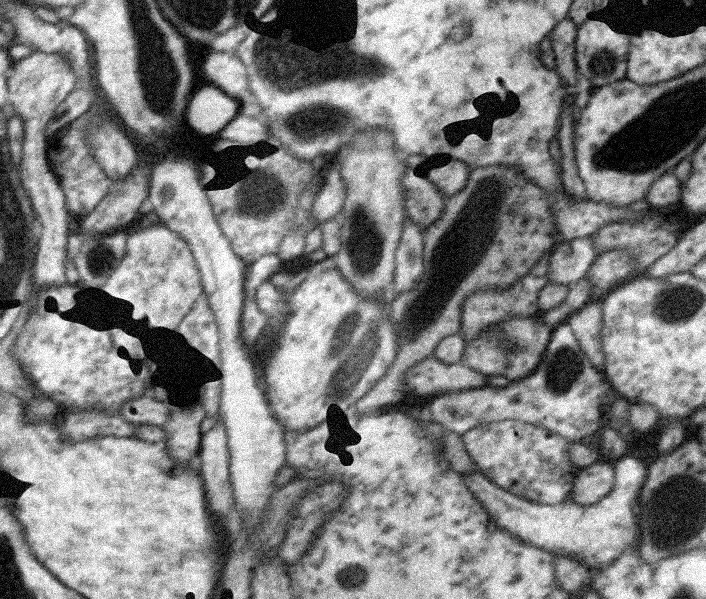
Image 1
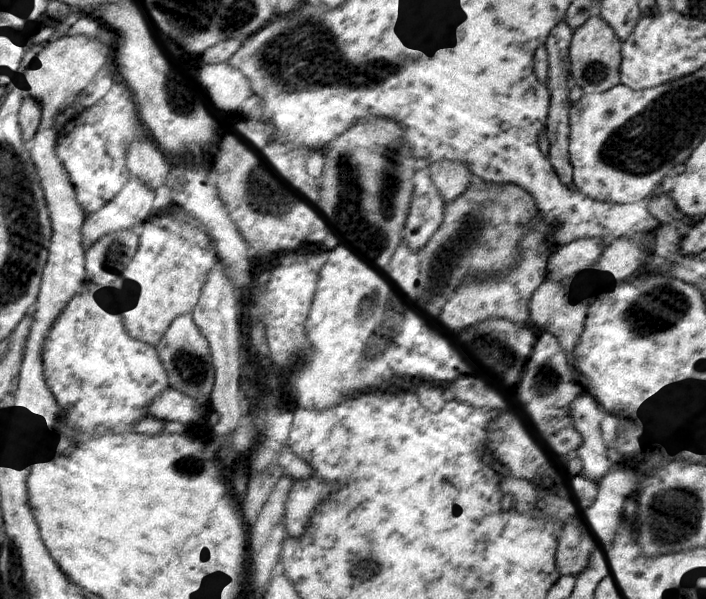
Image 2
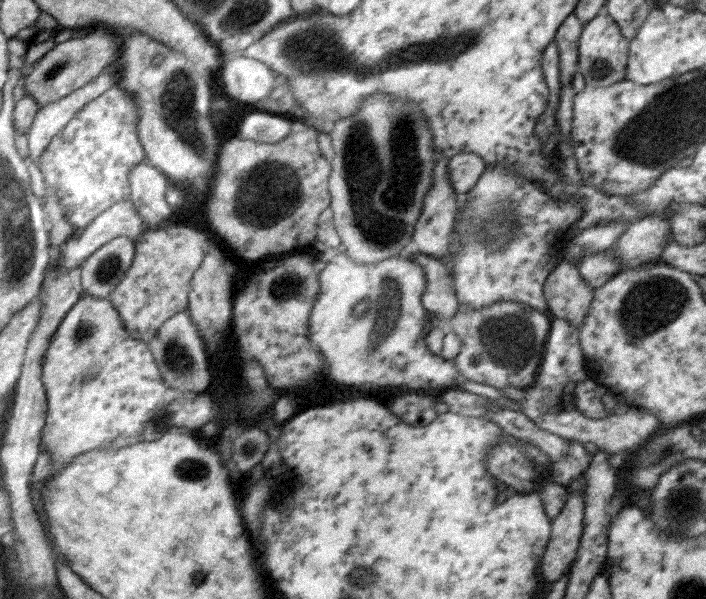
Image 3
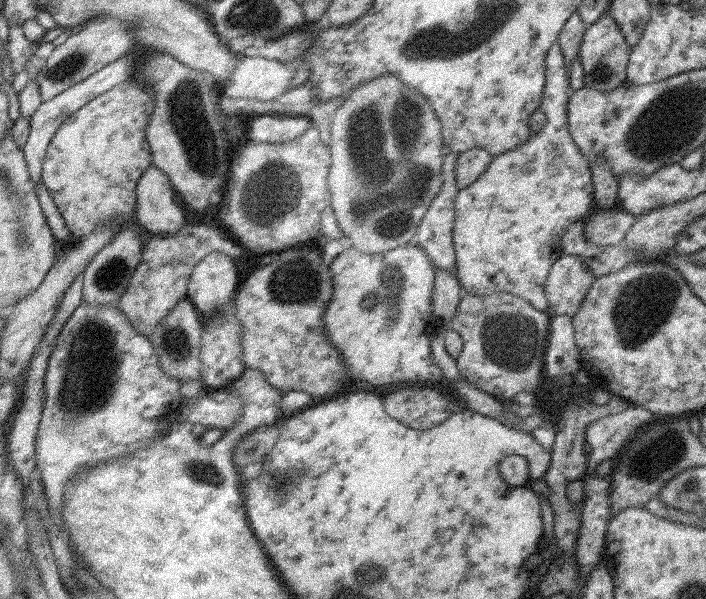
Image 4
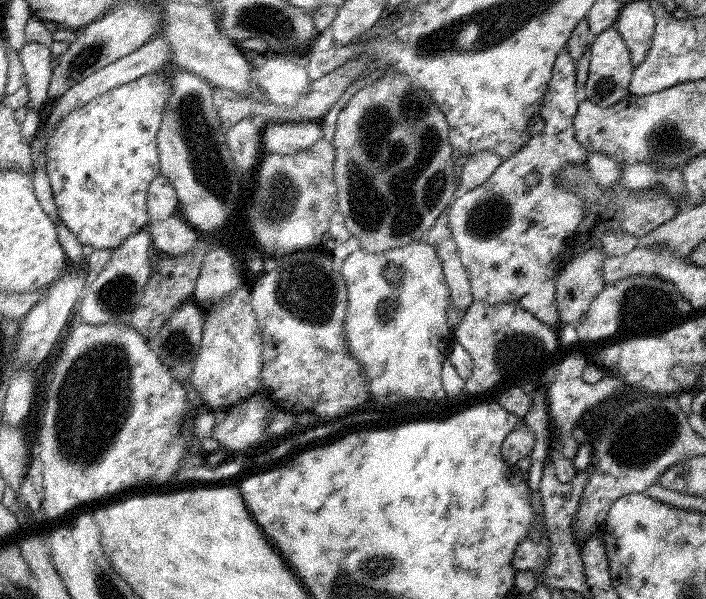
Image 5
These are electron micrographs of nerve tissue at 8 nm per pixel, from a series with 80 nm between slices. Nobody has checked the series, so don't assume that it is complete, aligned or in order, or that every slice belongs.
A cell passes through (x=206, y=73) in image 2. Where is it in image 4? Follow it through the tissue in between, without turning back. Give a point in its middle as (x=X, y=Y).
(x=257, y=79)

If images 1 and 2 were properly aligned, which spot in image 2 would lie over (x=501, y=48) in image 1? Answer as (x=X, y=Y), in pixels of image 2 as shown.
(x=494, y=54)

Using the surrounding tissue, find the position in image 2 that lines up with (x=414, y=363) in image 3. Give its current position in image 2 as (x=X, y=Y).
(x=432, y=349)

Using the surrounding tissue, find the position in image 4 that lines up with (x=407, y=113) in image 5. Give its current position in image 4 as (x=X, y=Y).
(x=404, y=105)

